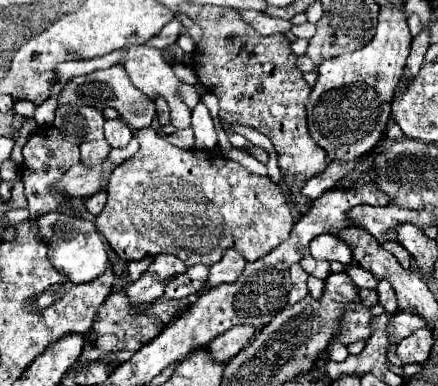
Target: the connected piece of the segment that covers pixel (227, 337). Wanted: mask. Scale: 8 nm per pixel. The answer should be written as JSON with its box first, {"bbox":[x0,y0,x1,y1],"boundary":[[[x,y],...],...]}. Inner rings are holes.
{"bbox":[209,326,257,362],"boundary":[[[233,326],[231,330],[217,336],[209,344],[211,358],[219,360],[219,362],[229,362],[247,344],[247,340],[251,340],[255,336],[255,332],[257,330],[253,326]]]}

